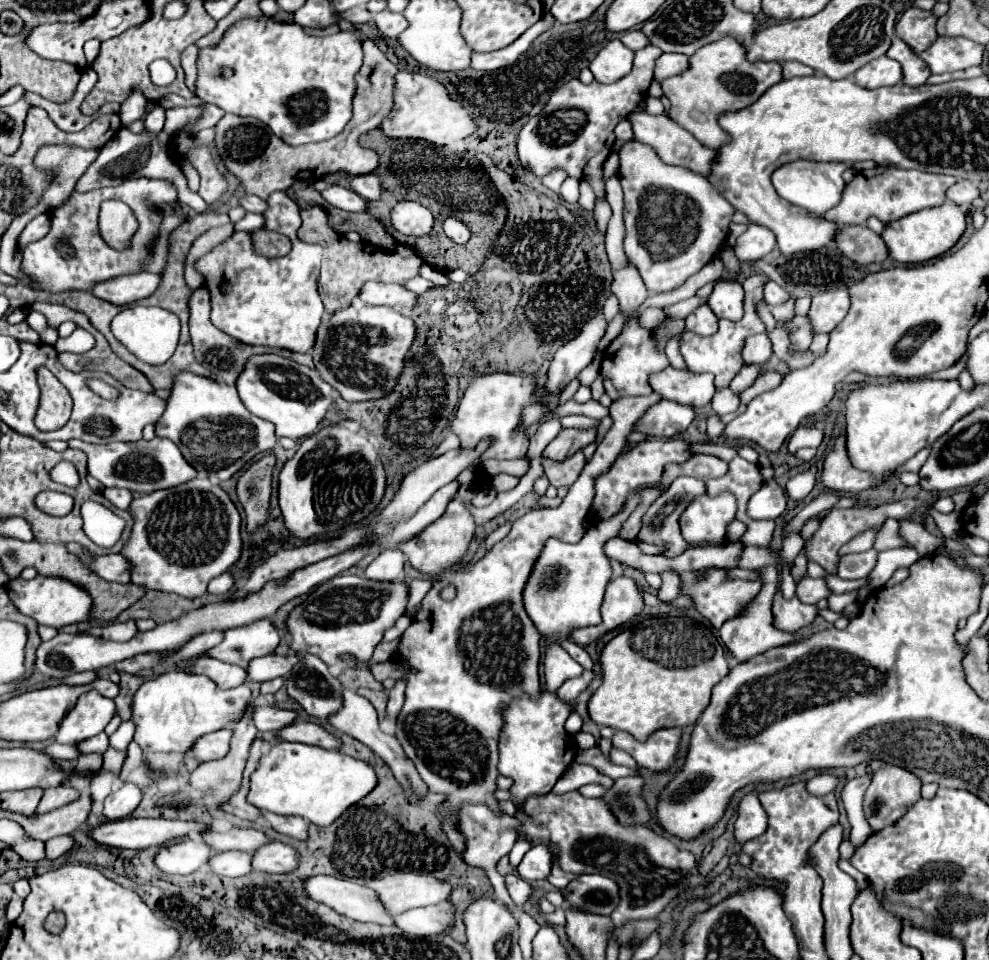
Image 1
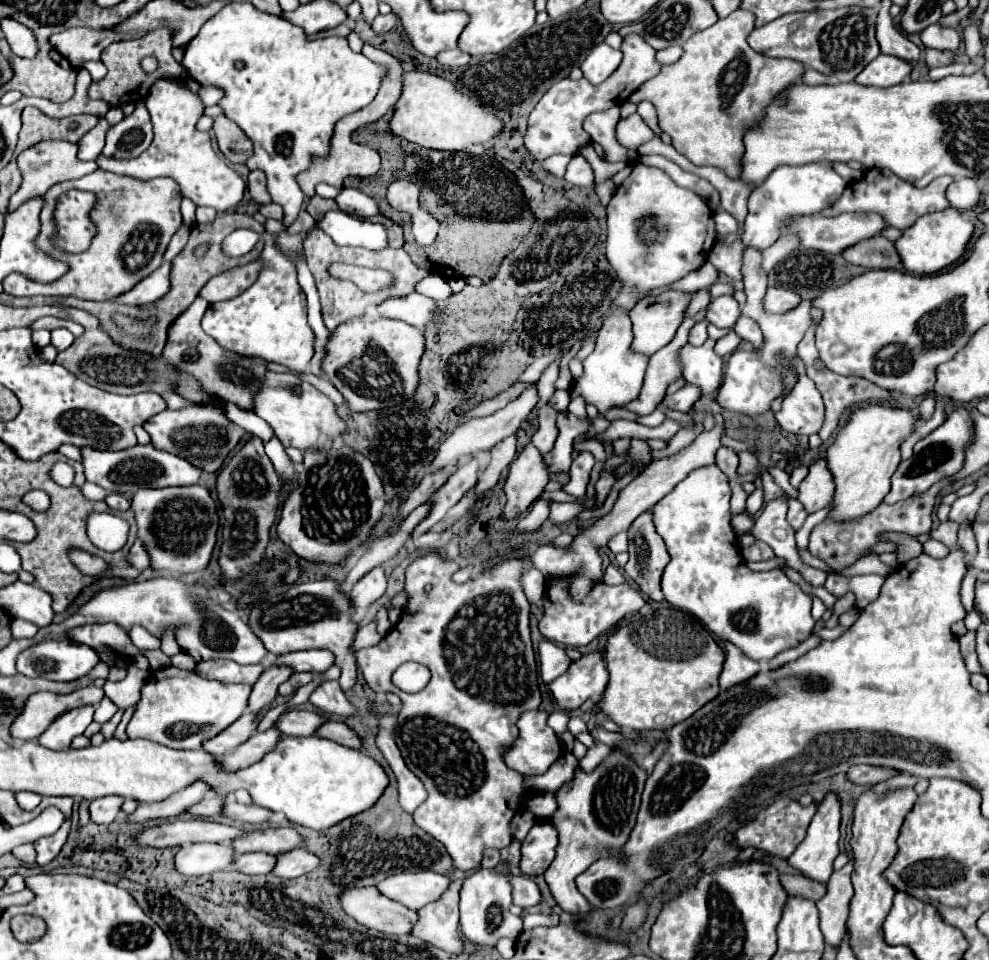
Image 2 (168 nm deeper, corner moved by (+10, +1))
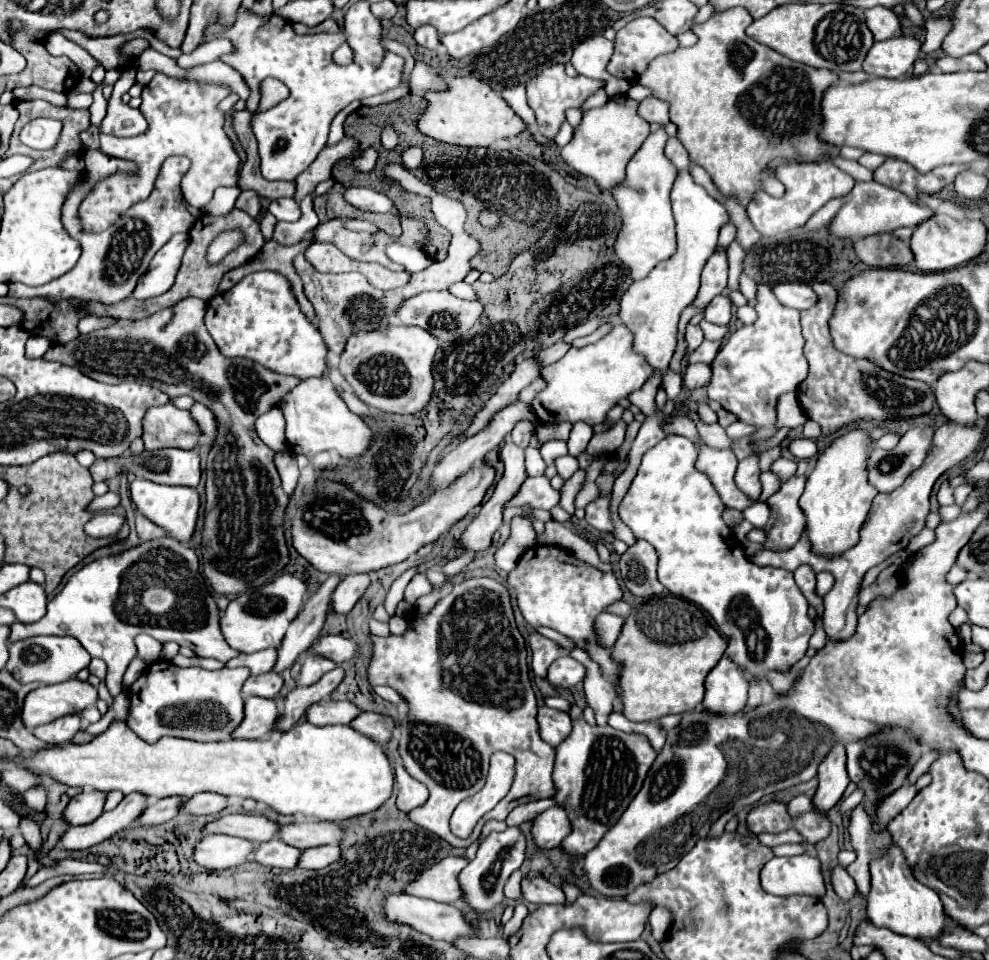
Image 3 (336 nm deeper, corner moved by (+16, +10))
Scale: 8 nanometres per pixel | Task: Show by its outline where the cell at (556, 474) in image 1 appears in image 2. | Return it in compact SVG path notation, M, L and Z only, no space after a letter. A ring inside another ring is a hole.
M582 451L578 455L578 459L572 461L572 469L570 469L570 481L564 485L564 491L574 495L576 499L586 495L586 487L590 481L590 473L594 467L594 455L588 451Z

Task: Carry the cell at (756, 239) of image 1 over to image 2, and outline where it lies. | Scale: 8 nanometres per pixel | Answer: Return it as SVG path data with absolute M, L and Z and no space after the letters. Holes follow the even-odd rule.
M828 163L776 167L768 175L768 179L760 187L756 187L748 197L748 217L744 223L744 237L742 237L744 245L764 251L766 247L778 241L790 219L820 213L842 195L846 185L848 181L844 181Z

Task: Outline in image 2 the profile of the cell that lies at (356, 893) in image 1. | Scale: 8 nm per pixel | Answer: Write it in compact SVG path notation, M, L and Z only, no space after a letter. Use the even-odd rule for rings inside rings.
M375 886L347 887L342 895L344 911L360 925L386 935L410 935L418 913L406 905L388 899Z

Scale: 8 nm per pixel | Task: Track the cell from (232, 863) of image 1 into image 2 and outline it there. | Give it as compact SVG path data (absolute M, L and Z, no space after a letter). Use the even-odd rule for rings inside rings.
M242 853L242 855L236 855L236 859L234 859L236 871L246 873L246 875L272 873L274 863L276 863L276 857L266 855L266 853Z

